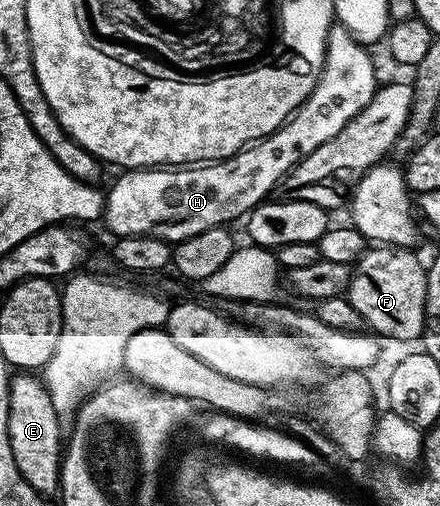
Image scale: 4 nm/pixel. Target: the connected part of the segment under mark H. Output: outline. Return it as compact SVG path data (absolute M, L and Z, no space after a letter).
M339 23L329 28L325 62L317 77L317 86L307 95L305 102L300 105L293 116L281 125L271 135L262 141L255 141L245 146L235 155L226 157L223 161L210 161L184 167L150 167L147 169L130 169L122 172L121 178L105 193L105 212L103 225L113 232L114 238L143 235L144 237L162 237L164 241L176 243L191 235L199 235L199 231L219 229L228 226L228 221L236 217L244 218L255 206L261 204L276 190L281 181L297 164L315 147L323 147L327 139L335 139L367 103L375 96L379 88L377 81L377 65L368 48L347 32Z

